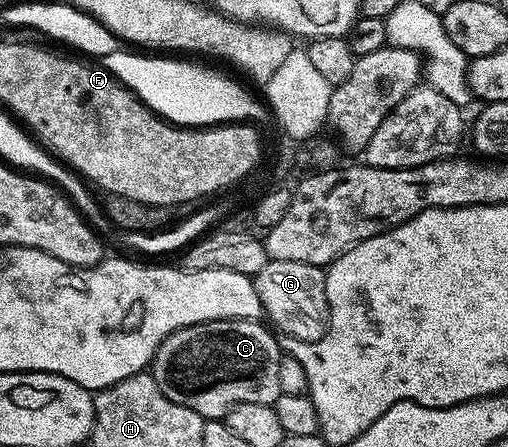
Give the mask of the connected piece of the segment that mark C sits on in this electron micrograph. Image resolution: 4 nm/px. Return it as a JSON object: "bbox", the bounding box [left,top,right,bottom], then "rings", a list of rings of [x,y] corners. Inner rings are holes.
{"bbox":[151,320,283,421],"rings":[[[208,320],[163,338],[151,365],[159,390],[171,402],[195,410],[205,421],[224,420],[235,405],[243,402],[273,405],[282,394],[279,362],[283,353],[278,337],[255,320]]]}

